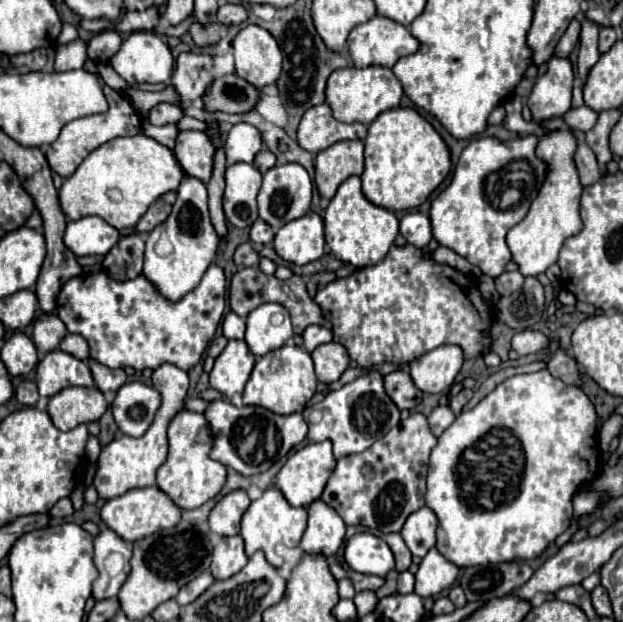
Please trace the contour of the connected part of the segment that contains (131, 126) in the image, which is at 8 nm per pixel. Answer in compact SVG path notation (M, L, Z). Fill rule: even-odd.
M103 87L103 93L107 97L107 103L109 103L109 109L105 113L99 113L99 115L87 115L87 117L81 117L81 119L75 119L71 123L67 123L63 129L61 129L61 135L57 137L55 143L49 145L45 157L49 161L49 167L59 173L63 179L73 175L75 169L81 165L81 161L93 151L97 149L99 145L115 139L115 137L129 137L129 135L137 135L141 133L141 115L135 111L135 107L131 105L129 97L123 95L123 93L117 93L113 91L111 87Z

